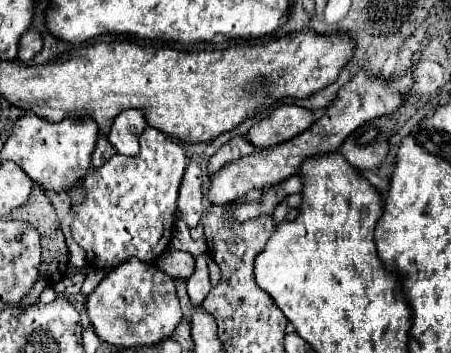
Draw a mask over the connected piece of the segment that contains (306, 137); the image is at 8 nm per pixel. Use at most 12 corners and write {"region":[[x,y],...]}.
{"region":[[357,73],[307,131],[229,163],[209,183],[215,205],[285,181],[337,151],[365,121],[397,111],[393,83]]}

